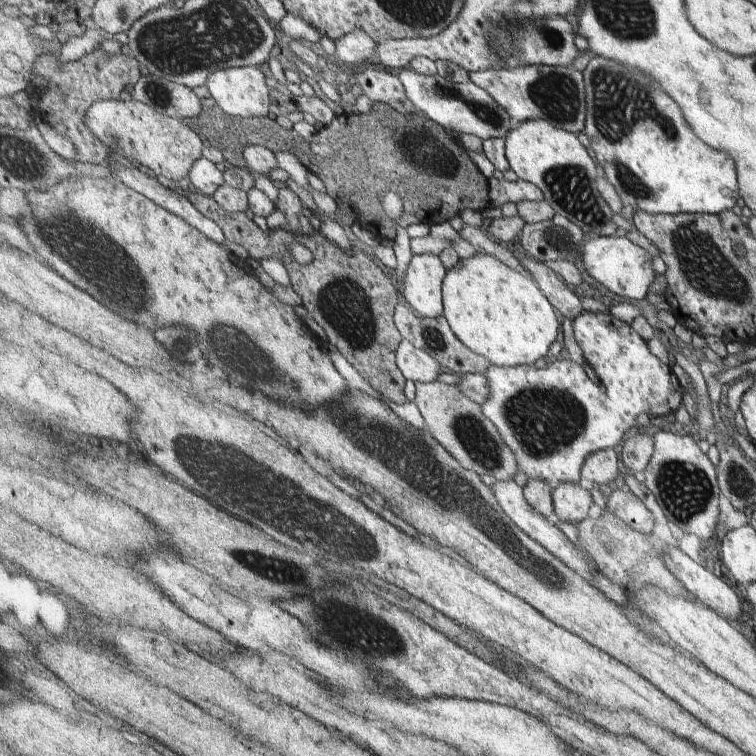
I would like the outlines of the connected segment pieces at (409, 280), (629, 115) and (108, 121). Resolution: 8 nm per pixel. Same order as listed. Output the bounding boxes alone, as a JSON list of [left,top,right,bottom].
[[403,254,448,317],[583,58,739,215],[86,96,206,181]]

